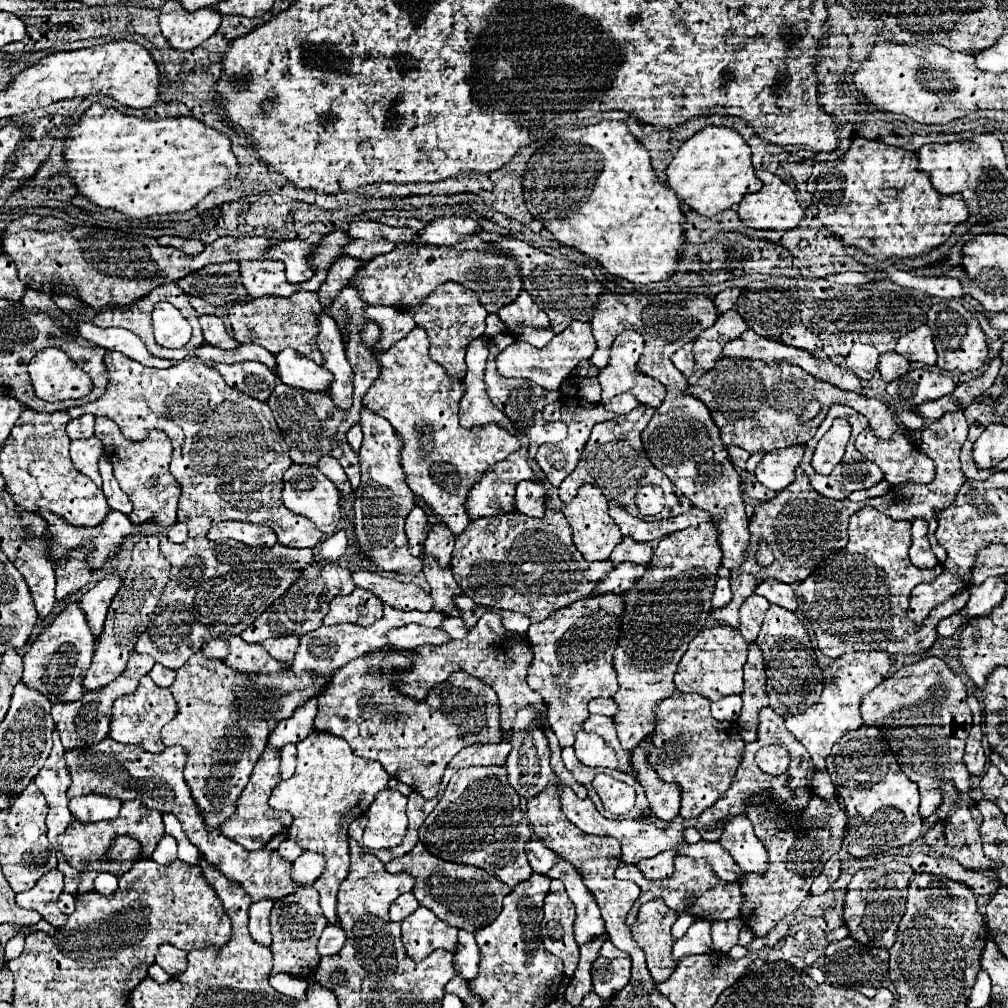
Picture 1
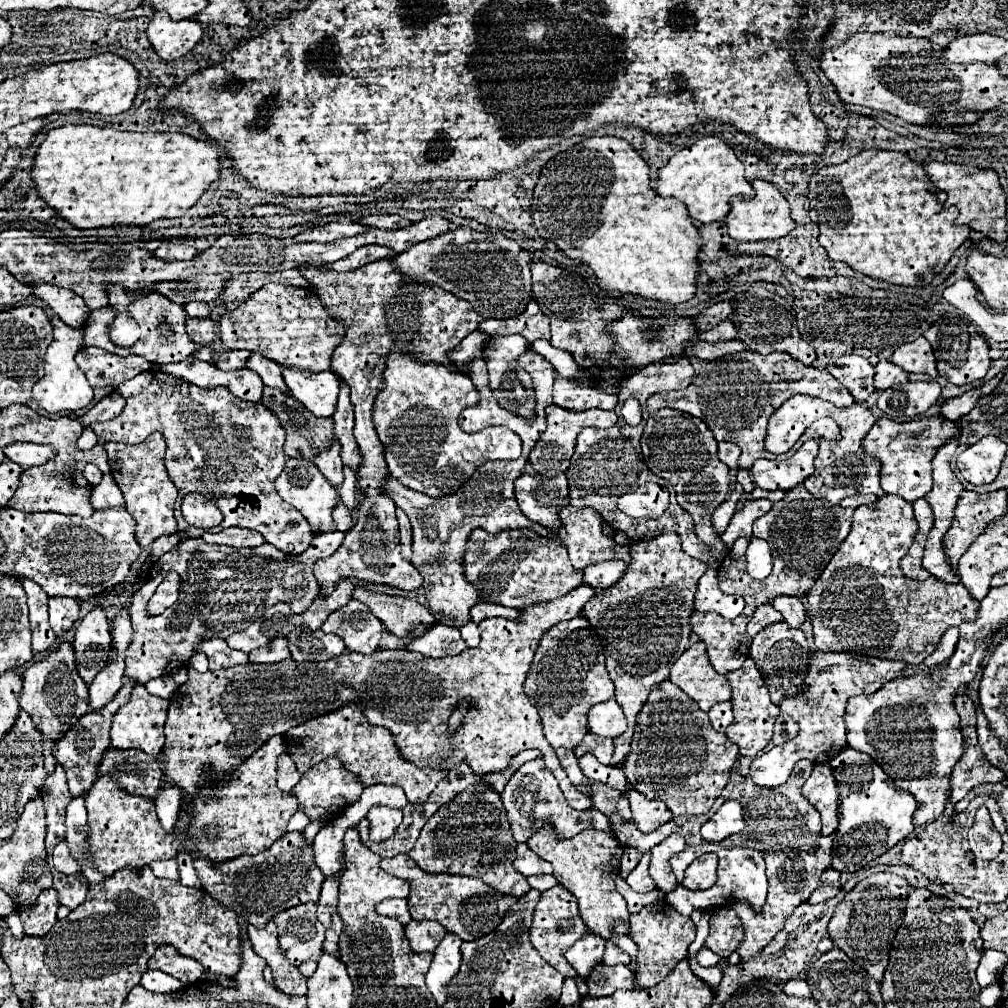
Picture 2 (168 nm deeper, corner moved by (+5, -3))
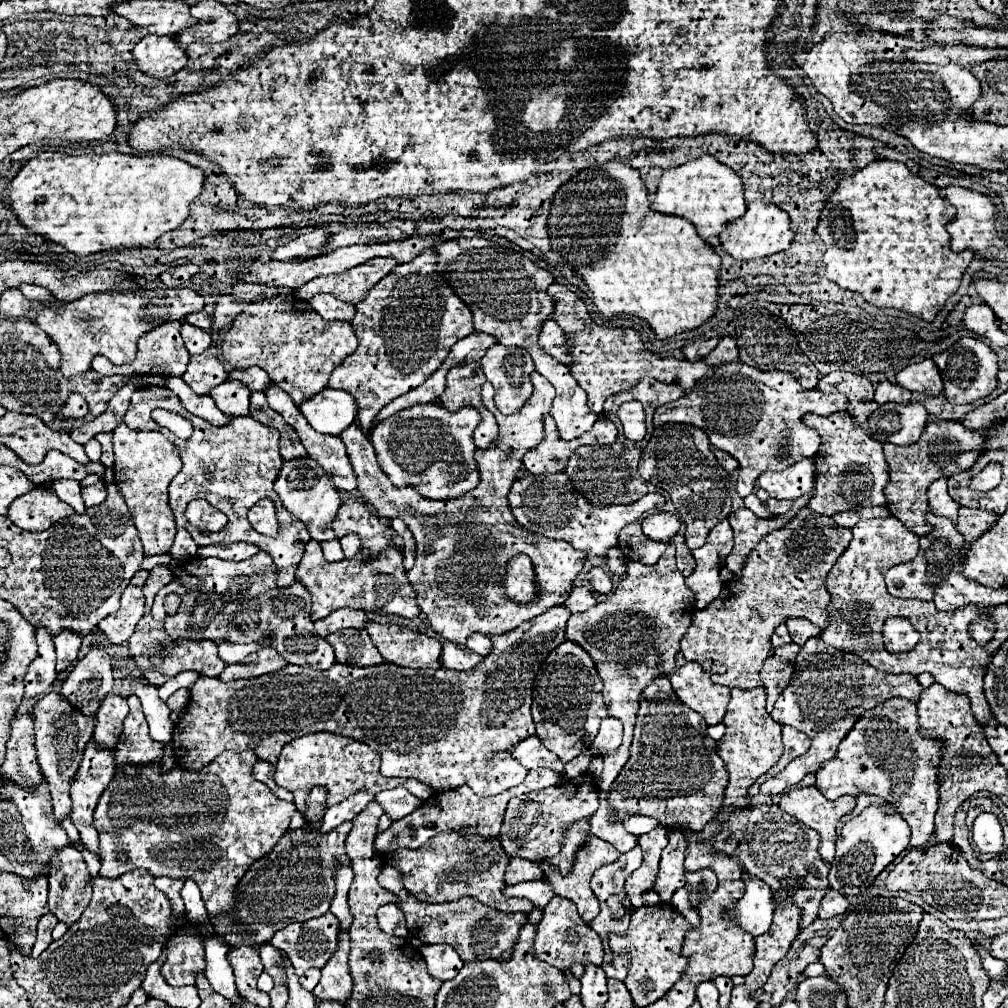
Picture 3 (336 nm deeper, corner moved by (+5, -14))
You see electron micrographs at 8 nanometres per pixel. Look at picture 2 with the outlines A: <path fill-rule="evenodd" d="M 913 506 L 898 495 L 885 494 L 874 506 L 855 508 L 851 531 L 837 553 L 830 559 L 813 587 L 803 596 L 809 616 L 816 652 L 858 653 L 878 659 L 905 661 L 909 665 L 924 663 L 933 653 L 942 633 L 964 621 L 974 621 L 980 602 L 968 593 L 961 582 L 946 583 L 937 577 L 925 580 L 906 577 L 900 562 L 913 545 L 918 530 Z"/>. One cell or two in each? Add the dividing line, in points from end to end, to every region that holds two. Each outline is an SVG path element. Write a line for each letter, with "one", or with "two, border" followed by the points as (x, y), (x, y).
A: one

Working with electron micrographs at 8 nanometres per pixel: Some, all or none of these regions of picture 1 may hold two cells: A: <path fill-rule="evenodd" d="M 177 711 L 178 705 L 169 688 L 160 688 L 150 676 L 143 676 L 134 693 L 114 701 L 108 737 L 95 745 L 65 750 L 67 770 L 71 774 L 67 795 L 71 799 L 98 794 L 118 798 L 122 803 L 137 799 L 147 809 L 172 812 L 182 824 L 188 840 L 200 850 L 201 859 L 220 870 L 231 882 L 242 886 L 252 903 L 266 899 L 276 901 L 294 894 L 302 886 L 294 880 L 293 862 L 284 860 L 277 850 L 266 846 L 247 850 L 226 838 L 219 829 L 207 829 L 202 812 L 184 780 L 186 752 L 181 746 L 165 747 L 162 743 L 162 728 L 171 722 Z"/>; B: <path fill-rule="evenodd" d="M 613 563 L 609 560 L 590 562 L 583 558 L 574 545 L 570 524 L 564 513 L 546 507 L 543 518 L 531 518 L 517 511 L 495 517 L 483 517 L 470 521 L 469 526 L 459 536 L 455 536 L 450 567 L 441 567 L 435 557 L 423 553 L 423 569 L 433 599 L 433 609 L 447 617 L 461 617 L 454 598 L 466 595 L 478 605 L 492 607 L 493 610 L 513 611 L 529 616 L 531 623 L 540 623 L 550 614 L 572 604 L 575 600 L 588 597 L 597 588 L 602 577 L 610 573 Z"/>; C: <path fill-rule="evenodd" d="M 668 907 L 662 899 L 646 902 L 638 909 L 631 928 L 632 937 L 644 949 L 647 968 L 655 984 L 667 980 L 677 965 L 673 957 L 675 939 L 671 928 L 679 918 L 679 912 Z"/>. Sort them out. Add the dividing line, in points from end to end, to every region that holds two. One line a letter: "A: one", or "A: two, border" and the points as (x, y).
A: two, border (108, 737), (122, 743), (138, 745), (154, 753), (162, 751), (165, 747)
B: two, border (450, 567), (453, 577), (463, 594)
C: one

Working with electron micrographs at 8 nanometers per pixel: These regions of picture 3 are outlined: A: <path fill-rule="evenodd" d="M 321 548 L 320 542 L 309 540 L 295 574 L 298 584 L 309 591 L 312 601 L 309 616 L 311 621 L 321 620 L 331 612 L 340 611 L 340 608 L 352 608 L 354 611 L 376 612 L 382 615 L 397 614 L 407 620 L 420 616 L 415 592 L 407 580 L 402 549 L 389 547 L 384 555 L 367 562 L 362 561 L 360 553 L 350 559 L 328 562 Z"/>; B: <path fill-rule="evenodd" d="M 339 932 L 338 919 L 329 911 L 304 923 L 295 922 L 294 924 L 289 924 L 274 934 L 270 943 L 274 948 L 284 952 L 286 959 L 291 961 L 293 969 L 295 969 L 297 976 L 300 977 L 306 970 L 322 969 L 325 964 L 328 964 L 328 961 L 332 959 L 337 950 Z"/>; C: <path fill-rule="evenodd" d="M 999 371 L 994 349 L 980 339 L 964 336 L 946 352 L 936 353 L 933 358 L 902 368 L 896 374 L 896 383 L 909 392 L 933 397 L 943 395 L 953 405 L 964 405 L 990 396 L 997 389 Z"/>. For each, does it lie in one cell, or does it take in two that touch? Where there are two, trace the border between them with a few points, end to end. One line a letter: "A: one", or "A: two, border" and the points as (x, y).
A: one
B: one
C: two, border (932, 358), (943, 382), (942, 394)

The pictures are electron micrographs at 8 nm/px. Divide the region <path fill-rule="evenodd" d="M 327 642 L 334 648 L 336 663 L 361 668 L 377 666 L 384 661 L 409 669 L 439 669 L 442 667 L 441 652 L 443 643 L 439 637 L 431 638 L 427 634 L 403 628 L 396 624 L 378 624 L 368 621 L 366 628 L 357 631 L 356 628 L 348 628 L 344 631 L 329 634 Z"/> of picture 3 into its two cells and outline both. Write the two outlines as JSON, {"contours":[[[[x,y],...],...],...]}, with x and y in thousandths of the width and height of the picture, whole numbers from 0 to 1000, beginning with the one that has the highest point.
{"contours":[[[[365,616],[361,626],[367,631],[367,635],[378,649],[381,656],[406,664],[436,664],[438,662],[438,647],[439,638],[436,632],[428,633],[424,629],[418,629],[416,626],[410,626],[406,623],[400,623],[393,619],[375,619],[375,617]]],[[[345,623],[326,629],[323,634],[331,643],[332,655],[335,659],[361,663],[381,657],[361,624],[354,626],[353,623]]]]}

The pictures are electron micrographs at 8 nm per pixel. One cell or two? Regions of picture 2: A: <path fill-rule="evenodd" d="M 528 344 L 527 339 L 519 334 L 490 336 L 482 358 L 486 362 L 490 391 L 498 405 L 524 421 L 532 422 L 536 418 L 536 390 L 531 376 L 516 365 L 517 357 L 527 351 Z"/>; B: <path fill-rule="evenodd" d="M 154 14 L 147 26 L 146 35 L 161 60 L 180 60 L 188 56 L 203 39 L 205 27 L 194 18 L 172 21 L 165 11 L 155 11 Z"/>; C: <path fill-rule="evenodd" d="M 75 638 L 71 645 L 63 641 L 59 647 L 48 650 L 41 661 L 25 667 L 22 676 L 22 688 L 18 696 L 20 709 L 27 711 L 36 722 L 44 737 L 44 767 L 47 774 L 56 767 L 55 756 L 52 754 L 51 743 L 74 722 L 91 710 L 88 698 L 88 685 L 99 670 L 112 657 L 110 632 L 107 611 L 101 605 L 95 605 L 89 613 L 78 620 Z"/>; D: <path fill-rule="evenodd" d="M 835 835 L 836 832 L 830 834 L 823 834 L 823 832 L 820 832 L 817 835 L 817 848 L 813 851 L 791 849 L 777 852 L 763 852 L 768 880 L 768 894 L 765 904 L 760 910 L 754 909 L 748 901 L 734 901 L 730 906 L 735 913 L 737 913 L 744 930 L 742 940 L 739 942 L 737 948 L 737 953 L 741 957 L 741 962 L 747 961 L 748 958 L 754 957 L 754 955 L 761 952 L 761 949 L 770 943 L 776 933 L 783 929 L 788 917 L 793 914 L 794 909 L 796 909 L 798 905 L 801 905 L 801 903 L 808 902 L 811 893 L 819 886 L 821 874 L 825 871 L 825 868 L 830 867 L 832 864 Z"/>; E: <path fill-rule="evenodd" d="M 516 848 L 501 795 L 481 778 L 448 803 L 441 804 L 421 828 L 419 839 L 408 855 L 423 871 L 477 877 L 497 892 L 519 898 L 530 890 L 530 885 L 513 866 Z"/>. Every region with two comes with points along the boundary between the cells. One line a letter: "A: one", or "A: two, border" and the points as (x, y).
A: one
B: one
C: two, border (72, 644), (76, 671), (87, 685)
D: one
E: one

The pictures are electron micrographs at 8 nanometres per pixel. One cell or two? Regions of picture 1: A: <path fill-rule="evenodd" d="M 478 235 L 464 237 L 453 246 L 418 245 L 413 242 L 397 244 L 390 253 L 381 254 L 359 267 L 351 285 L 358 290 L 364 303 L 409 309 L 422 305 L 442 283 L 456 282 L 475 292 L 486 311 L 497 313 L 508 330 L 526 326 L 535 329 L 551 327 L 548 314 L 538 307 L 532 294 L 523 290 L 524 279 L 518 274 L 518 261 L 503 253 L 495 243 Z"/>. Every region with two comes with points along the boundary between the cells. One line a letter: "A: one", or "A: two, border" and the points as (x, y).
A: two, border (522, 289), (511, 302), (505, 304), (496, 312)

